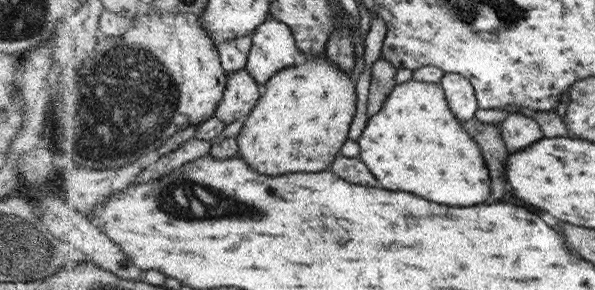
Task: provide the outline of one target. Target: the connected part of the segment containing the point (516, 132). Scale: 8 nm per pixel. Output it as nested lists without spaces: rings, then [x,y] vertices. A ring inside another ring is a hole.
[[[511,112],[499,124],[499,127],[500,133],[503,134],[503,140],[507,144],[507,150],[511,154],[515,154],[543,138],[543,132],[541,132],[537,121],[520,112]]]

